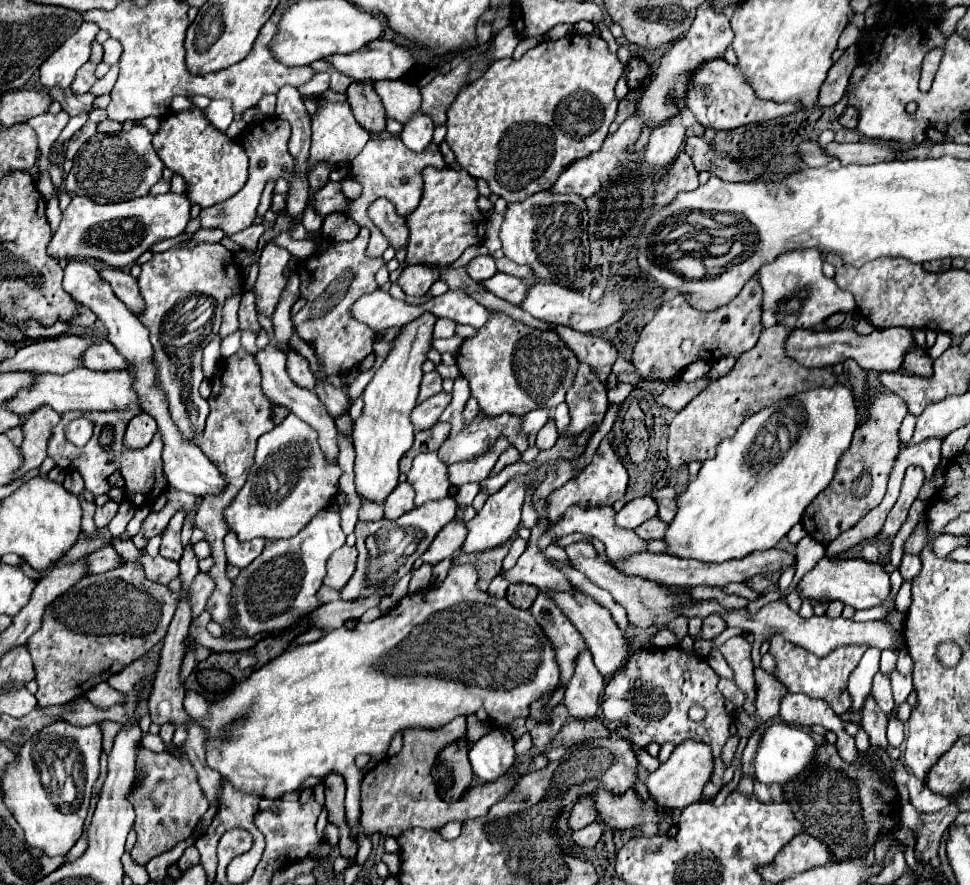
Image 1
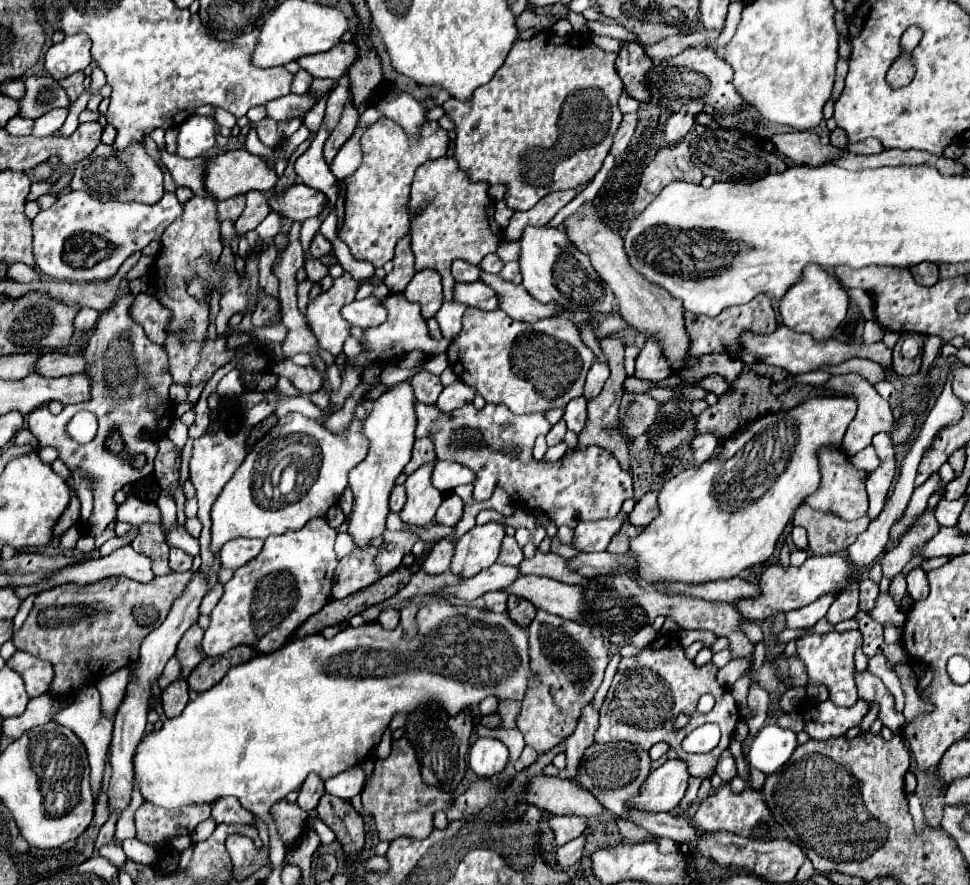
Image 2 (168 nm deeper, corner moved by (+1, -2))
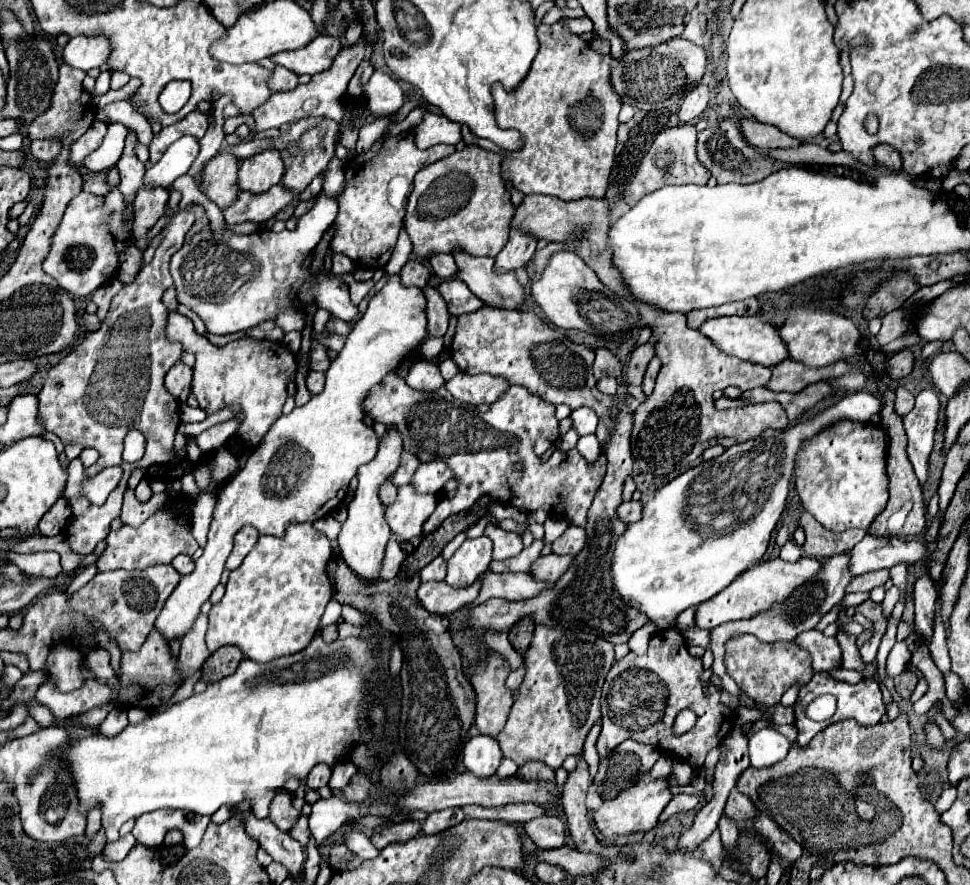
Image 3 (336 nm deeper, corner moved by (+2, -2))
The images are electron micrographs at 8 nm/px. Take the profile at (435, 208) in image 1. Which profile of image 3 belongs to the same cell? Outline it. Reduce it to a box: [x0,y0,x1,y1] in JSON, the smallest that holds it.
[405,146,515,262]

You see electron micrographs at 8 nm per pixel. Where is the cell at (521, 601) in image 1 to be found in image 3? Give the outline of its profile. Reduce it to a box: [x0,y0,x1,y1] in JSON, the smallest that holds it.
[509,616,535,652]

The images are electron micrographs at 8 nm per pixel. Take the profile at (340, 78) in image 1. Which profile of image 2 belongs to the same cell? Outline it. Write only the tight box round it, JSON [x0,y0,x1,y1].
[324,84,348,132]

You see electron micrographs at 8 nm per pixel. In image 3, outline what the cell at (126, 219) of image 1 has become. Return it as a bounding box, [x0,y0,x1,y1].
[43,188,133,296]

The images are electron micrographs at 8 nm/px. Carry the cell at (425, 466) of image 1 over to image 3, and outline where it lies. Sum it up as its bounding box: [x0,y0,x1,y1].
[385,484,437,540]

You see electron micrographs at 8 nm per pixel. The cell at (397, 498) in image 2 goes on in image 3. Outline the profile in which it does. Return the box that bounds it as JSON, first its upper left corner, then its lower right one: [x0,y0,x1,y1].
[379,480,397,506]

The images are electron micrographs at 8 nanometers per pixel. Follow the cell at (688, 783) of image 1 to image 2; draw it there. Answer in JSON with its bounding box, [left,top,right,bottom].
[626,760,690,812]

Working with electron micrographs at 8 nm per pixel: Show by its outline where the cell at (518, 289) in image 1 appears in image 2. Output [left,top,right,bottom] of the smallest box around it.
[454,282,496,310]

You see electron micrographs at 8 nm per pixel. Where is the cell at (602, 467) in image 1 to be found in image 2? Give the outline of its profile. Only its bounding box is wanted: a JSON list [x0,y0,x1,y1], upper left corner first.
[414,402,632,528]

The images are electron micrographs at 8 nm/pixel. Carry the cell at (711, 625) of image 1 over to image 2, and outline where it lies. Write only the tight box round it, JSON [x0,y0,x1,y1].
[742,622,764,644]

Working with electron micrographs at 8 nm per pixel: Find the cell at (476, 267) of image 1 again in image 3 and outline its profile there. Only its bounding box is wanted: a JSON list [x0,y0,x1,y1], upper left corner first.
[431,254,459,278]

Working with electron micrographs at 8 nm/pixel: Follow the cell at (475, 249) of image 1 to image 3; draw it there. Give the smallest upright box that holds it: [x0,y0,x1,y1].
[423,284,449,336]

